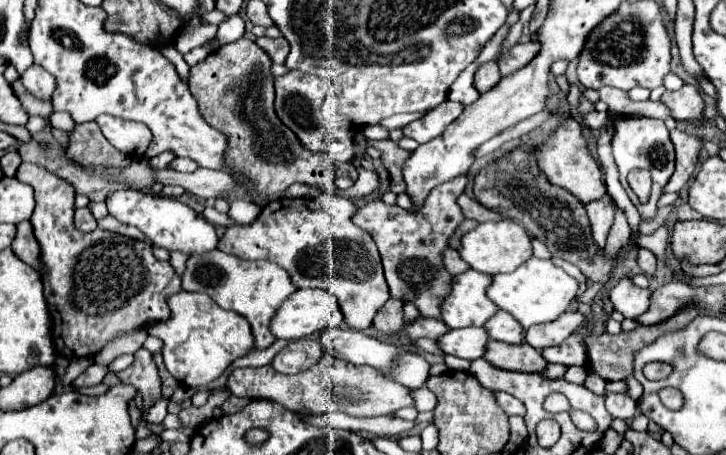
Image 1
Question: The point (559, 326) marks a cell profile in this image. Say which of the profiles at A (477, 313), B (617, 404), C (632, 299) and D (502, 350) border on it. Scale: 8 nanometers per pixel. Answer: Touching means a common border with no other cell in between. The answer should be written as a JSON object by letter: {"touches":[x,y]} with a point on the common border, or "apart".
{"A":"apart","B":"apart","C":"apart","D":{"touches":[530,344]}}

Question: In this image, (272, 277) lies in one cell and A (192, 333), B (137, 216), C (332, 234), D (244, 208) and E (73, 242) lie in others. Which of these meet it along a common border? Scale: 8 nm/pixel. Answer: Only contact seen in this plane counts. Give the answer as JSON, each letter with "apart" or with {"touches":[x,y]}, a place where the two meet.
{"A":{"touches":[225,309]},"B":{"touches":[202,252]},"C":{"touches":[260,259]},"D":"apart","E":{"touches":[180,281]}}

